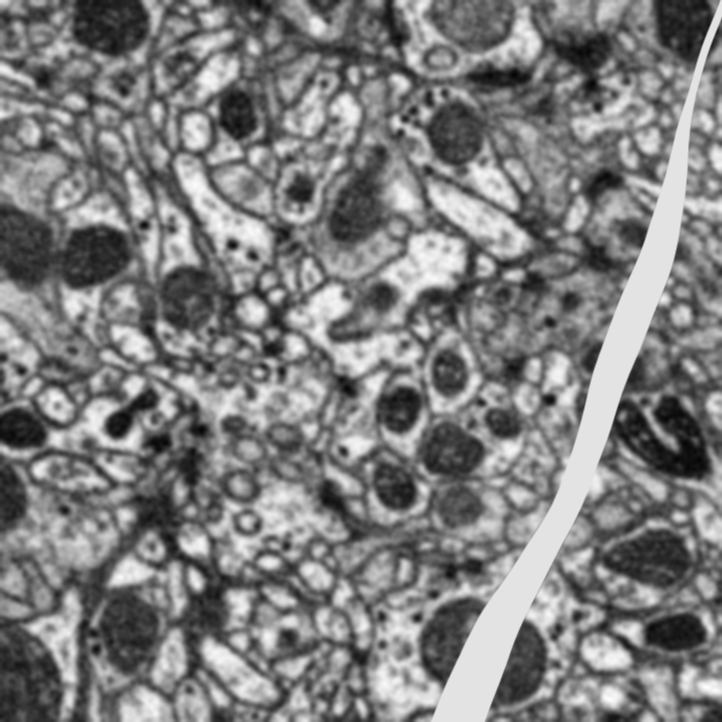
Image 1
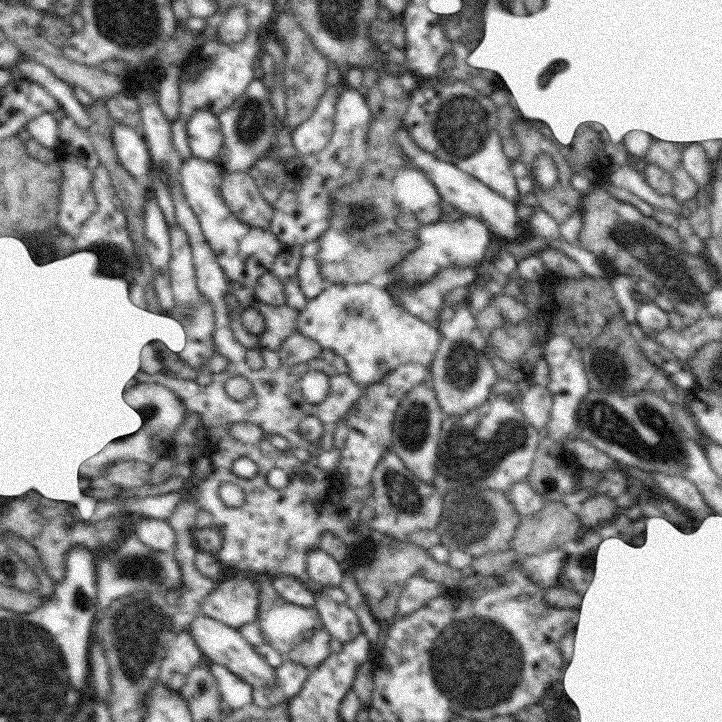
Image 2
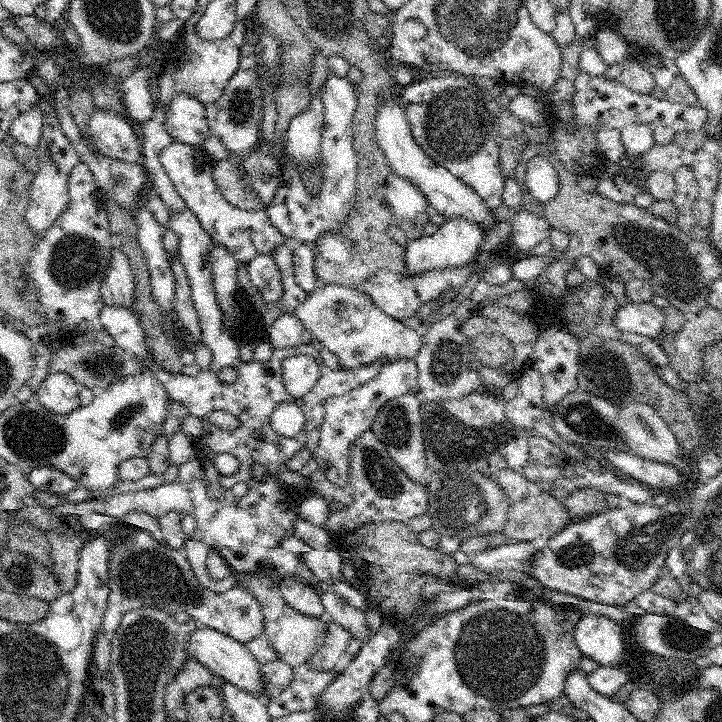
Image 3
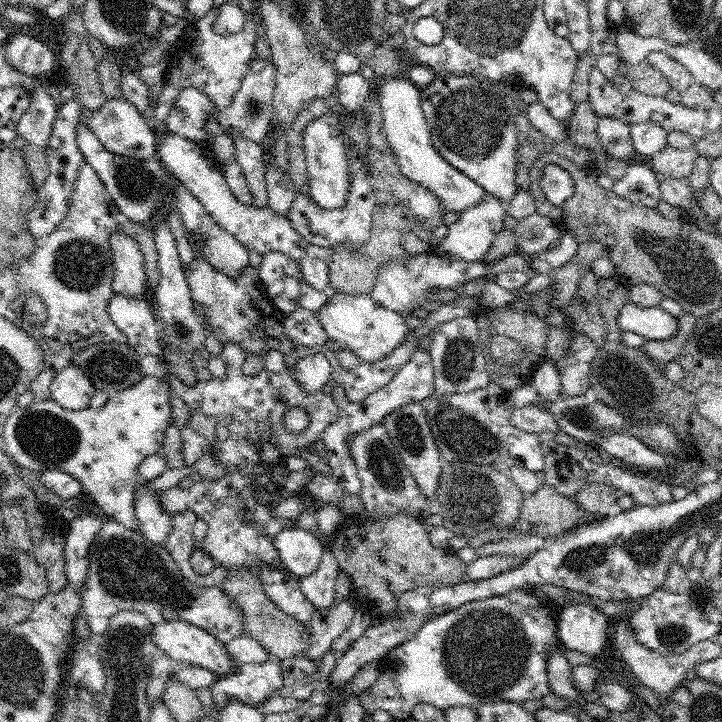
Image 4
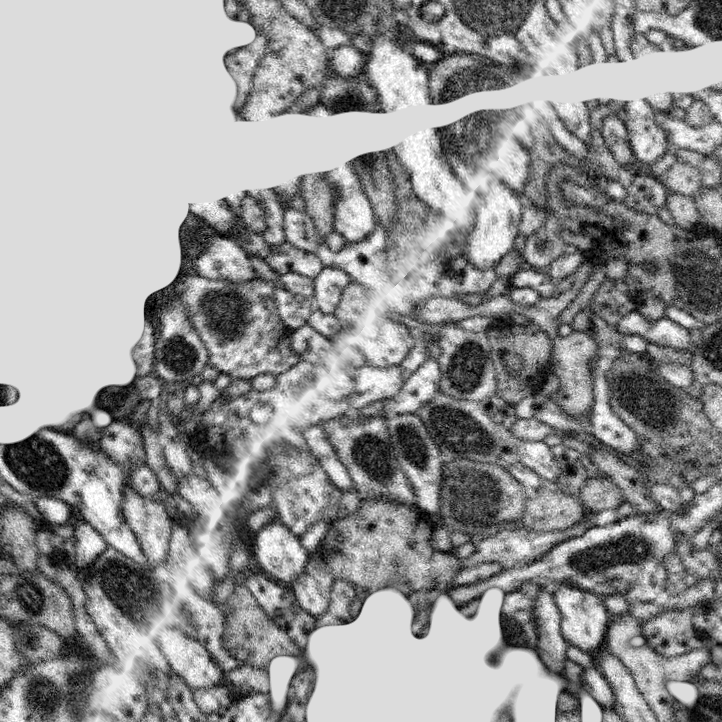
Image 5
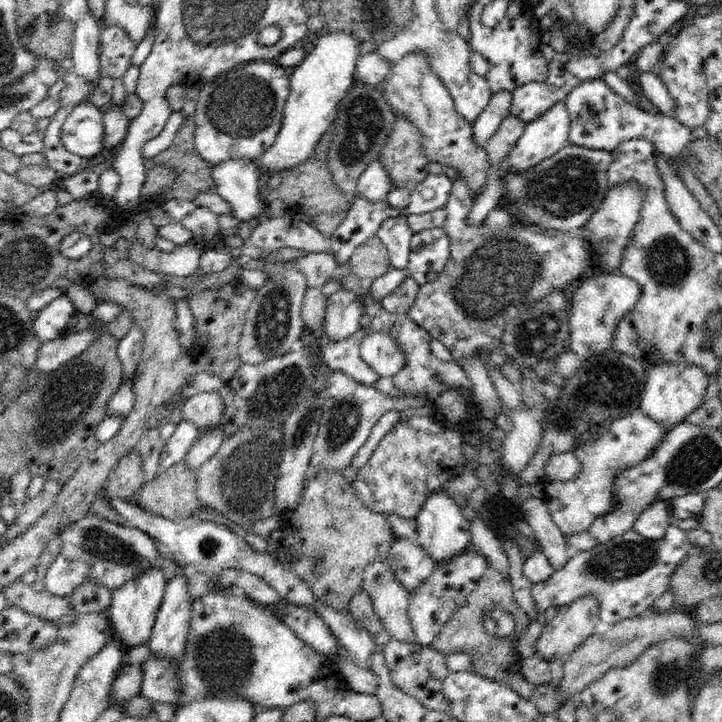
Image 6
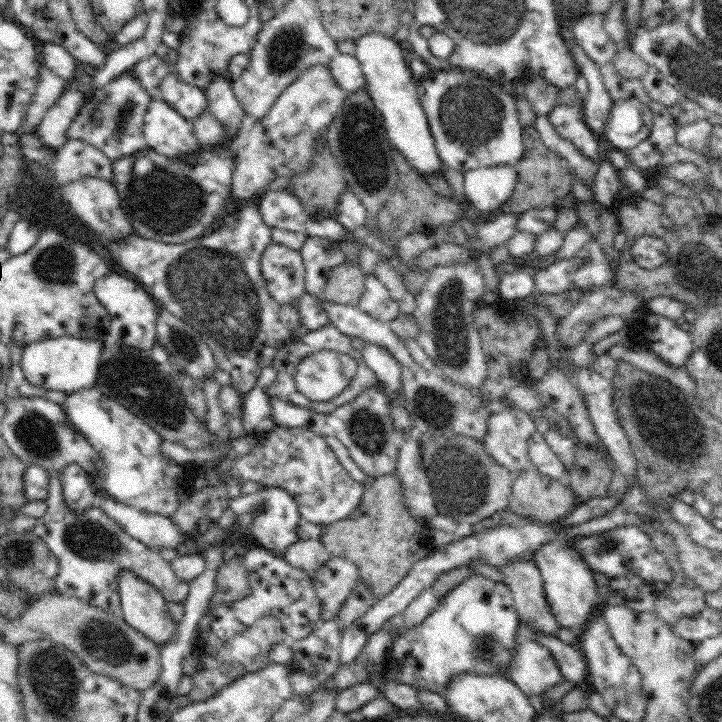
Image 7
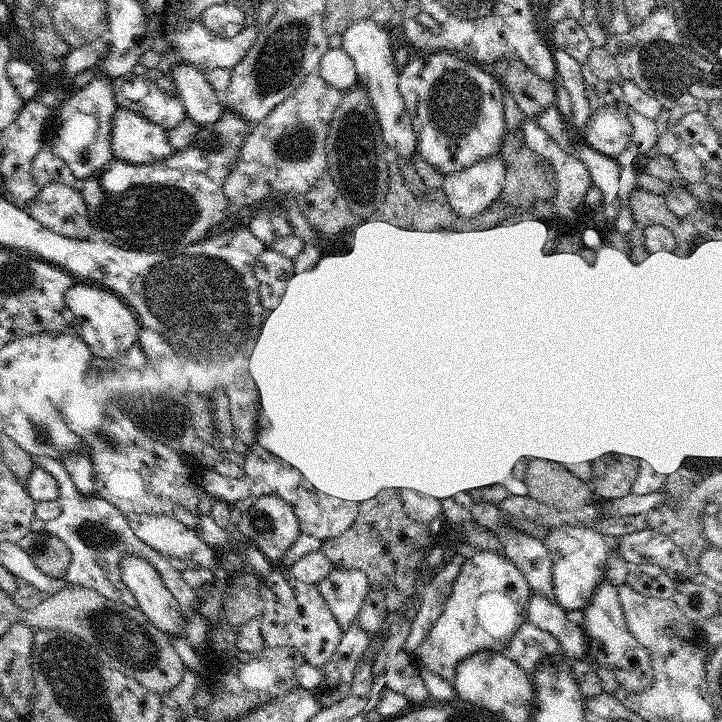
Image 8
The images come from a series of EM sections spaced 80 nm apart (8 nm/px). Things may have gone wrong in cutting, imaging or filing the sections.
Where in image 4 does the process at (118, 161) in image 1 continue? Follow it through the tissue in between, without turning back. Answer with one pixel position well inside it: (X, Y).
(124, 130)

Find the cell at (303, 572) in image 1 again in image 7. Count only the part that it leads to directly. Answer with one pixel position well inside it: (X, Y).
(276, 523)

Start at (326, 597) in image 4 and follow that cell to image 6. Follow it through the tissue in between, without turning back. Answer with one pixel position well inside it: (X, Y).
(407, 562)

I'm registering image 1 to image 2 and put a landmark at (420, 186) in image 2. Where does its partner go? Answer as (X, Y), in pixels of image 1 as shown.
(408, 190)

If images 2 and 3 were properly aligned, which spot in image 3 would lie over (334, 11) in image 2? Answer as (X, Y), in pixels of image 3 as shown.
(323, 4)

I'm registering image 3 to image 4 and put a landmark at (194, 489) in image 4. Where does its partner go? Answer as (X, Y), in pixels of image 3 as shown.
(181, 487)

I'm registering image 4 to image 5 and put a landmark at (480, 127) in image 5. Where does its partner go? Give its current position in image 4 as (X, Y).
(473, 122)

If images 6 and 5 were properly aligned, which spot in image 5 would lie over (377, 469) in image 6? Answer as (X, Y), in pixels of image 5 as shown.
(325, 484)

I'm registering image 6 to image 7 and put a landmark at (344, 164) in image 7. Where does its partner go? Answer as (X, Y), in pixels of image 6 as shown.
(376, 150)

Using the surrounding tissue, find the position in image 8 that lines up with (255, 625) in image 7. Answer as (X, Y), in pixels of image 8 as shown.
(273, 647)

